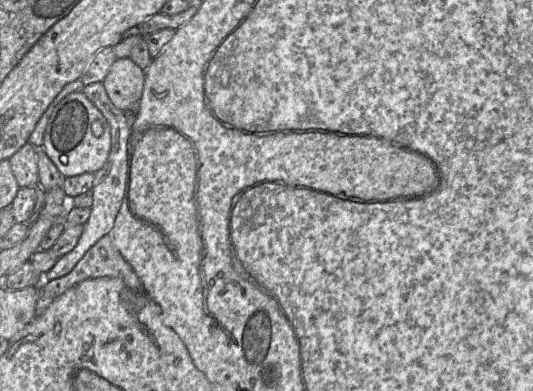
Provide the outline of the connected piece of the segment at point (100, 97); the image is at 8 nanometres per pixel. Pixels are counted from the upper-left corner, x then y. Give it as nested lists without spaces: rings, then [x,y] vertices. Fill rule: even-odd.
[[[96,82],[84,86],[82,92],[104,115],[110,125],[111,148],[108,159],[101,169],[94,173],[93,203],[91,214],[84,224],[83,233],[73,250],[58,259],[53,268],[44,274],[45,281],[51,281],[69,274],[85,253],[103,236],[110,234],[113,229],[116,216],[120,210],[126,182],[128,179],[128,140],[131,134],[130,115],[116,108],[106,93],[103,82]]]

